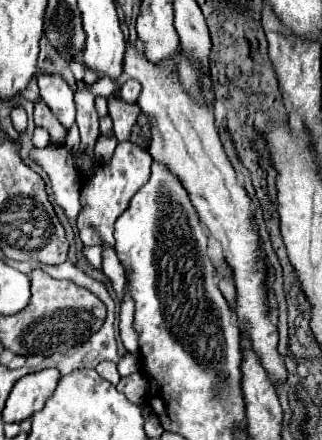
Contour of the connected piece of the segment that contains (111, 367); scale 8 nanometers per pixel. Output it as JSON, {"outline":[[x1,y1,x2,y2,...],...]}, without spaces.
{"outline":[[110,361,100,363,100,365,96,367,96,371,98,371,98,375,100,375,100,377,104,377,106,381,110,381,112,385,116,385,116,383,120,381,120,375,118,375,118,371,116,371,116,365,114,365,114,363,110,363]]}

